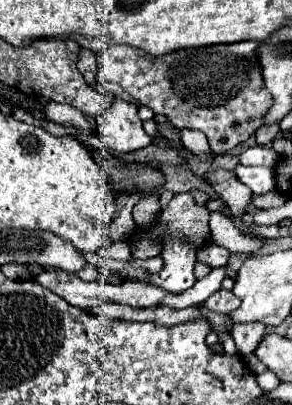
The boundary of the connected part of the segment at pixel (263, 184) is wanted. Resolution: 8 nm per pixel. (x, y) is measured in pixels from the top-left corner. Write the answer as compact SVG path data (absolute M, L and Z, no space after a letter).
M237 165L235 175L245 183L253 193L267 193L275 189L275 175L269 167L245 167Z

